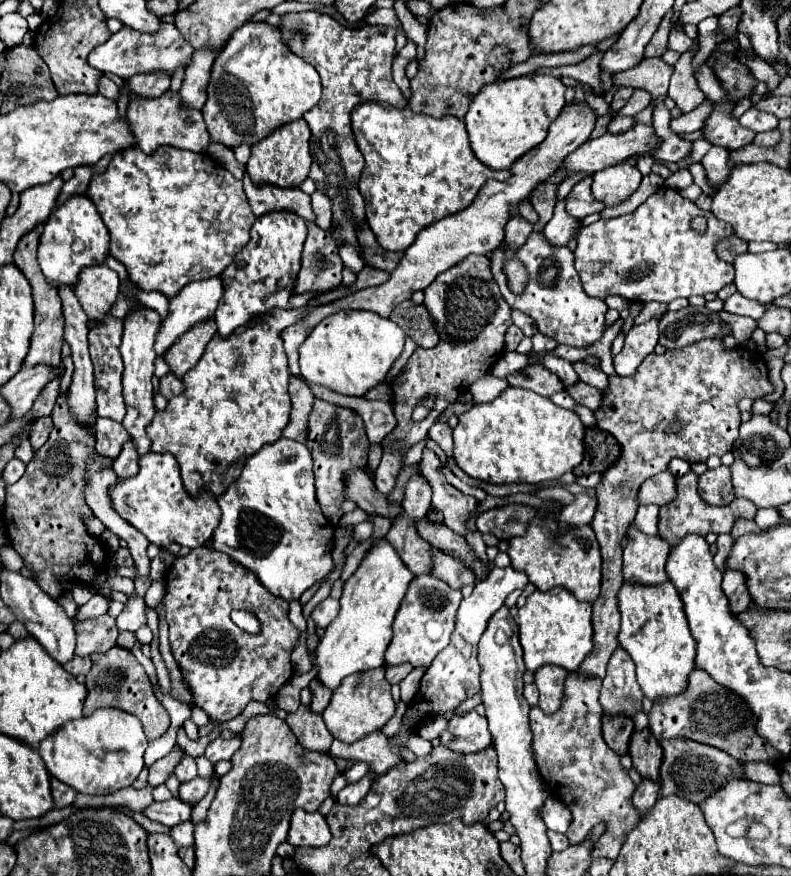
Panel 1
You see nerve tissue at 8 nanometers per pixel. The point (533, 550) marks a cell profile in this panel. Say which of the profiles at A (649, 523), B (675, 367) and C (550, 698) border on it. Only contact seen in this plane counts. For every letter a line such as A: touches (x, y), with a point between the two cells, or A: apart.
A: apart
B: touches (601, 562)
C: apart

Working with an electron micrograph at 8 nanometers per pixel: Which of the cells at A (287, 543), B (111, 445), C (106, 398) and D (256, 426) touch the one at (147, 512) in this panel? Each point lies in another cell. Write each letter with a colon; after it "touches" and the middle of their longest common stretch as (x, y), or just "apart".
A: touches (219, 520)
B: apart
C: apart
D: touches (181, 478)

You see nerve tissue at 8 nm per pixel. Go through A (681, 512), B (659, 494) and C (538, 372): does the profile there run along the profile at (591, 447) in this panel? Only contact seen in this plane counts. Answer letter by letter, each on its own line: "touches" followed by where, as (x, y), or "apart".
A: apart
B: apart
C: apart

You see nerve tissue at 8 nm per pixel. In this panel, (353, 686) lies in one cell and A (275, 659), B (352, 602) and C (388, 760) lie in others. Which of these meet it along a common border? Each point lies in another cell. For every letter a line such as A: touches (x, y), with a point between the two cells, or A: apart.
A: apart
B: touches (354, 673)
C: touches (356, 741)

